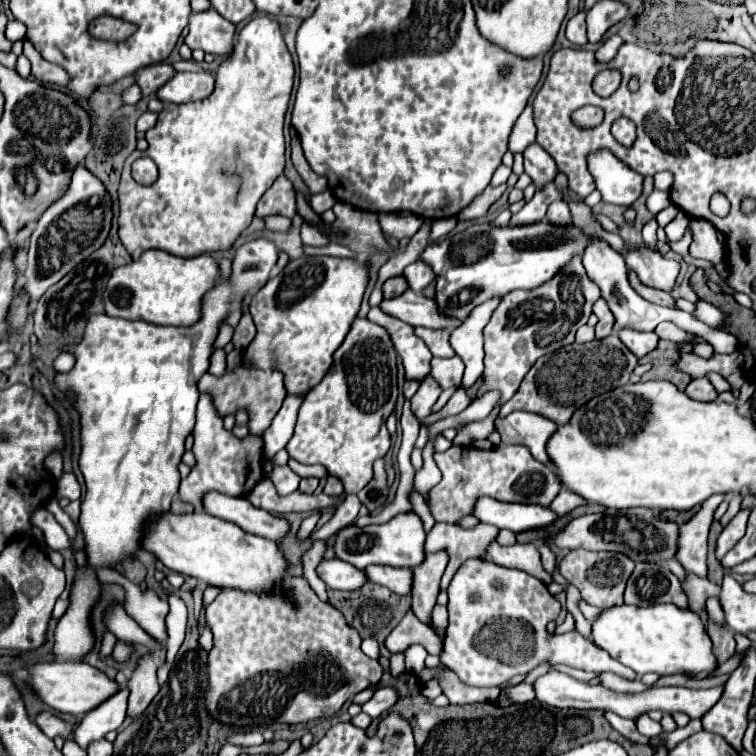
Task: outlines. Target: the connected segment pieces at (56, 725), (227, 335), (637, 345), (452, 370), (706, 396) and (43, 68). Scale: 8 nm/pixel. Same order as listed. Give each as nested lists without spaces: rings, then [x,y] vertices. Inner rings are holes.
[[[47,711],[39,713],[39,715],[35,717],[35,723],[39,725],[39,729],[41,729],[49,739],[61,737],[63,741],[67,741],[67,739],[73,735],[73,729],[75,729],[71,723],[63,721],[63,719],[57,717],[55,713],[47,713]]]
[[[223,325],[223,327],[219,329],[219,335],[217,335],[215,343],[213,343],[213,349],[223,349],[223,347],[231,341],[231,335],[233,335],[233,327]]]
[[[621,329],[619,333],[619,339],[623,339],[623,343],[641,359],[643,355],[651,353],[657,343],[659,343],[659,337],[655,331],[651,333],[639,333],[639,331],[633,331],[633,329]]]
[[[459,357],[453,359],[433,359],[431,361],[431,375],[443,389],[459,385],[464,373],[464,363]]]
[[[697,377],[693,379],[689,385],[687,385],[687,395],[691,399],[697,399],[697,401],[715,401],[717,399],[717,391],[713,387],[713,383],[707,379],[707,377]]]
[[[25,41],[23,51],[25,51],[25,57],[31,61],[31,75],[37,81],[47,83],[47,85],[57,85],[57,87],[65,87],[71,81],[69,73],[61,65],[55,65],[43,59],[43,55],[35,49],[35,45],[31,45],[31,41]]]

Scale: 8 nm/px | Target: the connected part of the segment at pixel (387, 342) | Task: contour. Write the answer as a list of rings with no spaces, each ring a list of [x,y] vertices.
[[[357,317],[323,381],[311,389],[299,407],[295,433],[287,443],[289,457],[305,465],[323,465],[341,479],[347,493],[359,493],[373,479],[373,463],[391,447],[385,421],[397,401],[397,353],[389,333]]]

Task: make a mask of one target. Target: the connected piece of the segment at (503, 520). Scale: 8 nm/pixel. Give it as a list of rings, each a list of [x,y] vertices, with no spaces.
[[[481,497],[475,505],[475,517],[481,523],[495,525],[499,529],[509,529],[513,533],[523,533],[531,529],[541,529],[557,523],[561,519],[549,507],[543,505],[523,505],[523,503],[503,503],[491,497]]]

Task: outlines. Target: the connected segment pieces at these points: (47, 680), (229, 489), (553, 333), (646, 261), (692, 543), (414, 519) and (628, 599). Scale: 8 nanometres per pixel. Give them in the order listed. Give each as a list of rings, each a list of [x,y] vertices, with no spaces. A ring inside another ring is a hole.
[[[69,661],[37,663],[29,667],[29,685],[51,709],[81,717],[87,715],[91,709],[99,707],[103,701],[107,701],[121,689],[121,685],[115,679],[109,679],[97,667],[91,667],[87,663],[69,663]]]
[[[201,393],[197,403],[197,423],[193,429],[195,445],[195,467],[185,481],[181,481],[179,495],[183,501],[195,507],[195,513],[203,513],[203,497],[211,491],[227,493],[231,497],[243,497],[251,493],[251,489],[263,479],[263,439],[257,435],[249,435],[249,439],[239,439],[231,431],[223,427],[223,417],[219,415],[211,393]]]
[[[575,257],[571,265],[559,277],[553,277],[547,285],[533,291],[511,291],[501,299],[493,311],[491,321],[485,327],[485,383],[479,395],[487,389],[501,391],[501,403],[509,401],[519,389],[523,377],[531,365],[563,345],[575,341],[575,331],[585,325],[593,303],[599,299],[599,289],[591,285],[591,279],[581,265],[581,257]]]
[[[631,249],[625,257],[627,267],[635,271],[647,287],[655,287],[671,293],[677,287],[679,277],[679,261],[665,259],[657,251],[649,249]]]
[[[711,497],[699,513],[679,527],[677,561],[693,575],[707,579],[707,535],[713,523],[713,511],[725,497]]]
[[[405,513],[393,517],[389,523],[383,525],[367,525],[355,527],[349,525],[341,529],[335,537],[335,553],[339,559],[355,565],[355,567],[369,567],[369,565],[391,565],[391,567],[417,567],[425,561],[425,531],[419,515]]]
[[[637,563],[625,589],[625,603],[629,605],[655,605],[655,603],[675,603],[679,607],[689,607],[689,599],[679,583],[679,579],[661,565]]]

